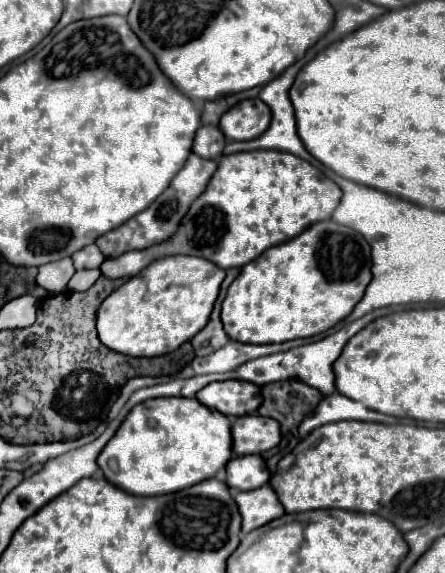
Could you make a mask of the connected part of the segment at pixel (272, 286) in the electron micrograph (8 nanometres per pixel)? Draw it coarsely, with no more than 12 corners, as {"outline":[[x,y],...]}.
{"outline":[[333,220],[265,250],[223,300],[231,340],[309,338],[371,282]]}

